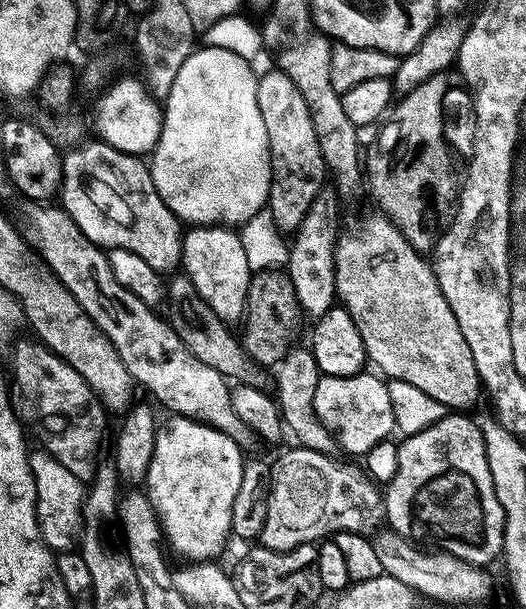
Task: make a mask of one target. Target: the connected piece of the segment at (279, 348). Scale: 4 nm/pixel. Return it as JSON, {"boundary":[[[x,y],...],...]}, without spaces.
{"boundary":[[[261,271],[249,280],[249,296],[247,297],[247,310],[243,320],[245,335],[243,342],[245,352],[250,357],[269,369],[281,362],[290,351],[294,350],[297,334],[301,331],[303,312],[301,303],[293,288],[293,282],[288,274],[281,271]]]}

